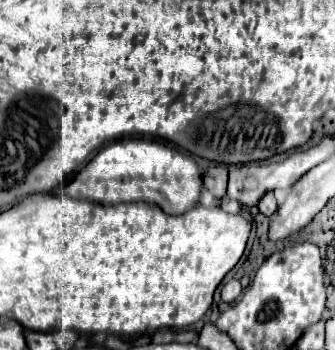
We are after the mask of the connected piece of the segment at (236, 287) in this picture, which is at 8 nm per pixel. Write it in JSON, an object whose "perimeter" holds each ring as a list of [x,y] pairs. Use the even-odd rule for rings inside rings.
{"perimeter":[[[230,280],[222,288],[222,300],[224,302],[234,302],[242,294],[242,284],[238,280]]]}

